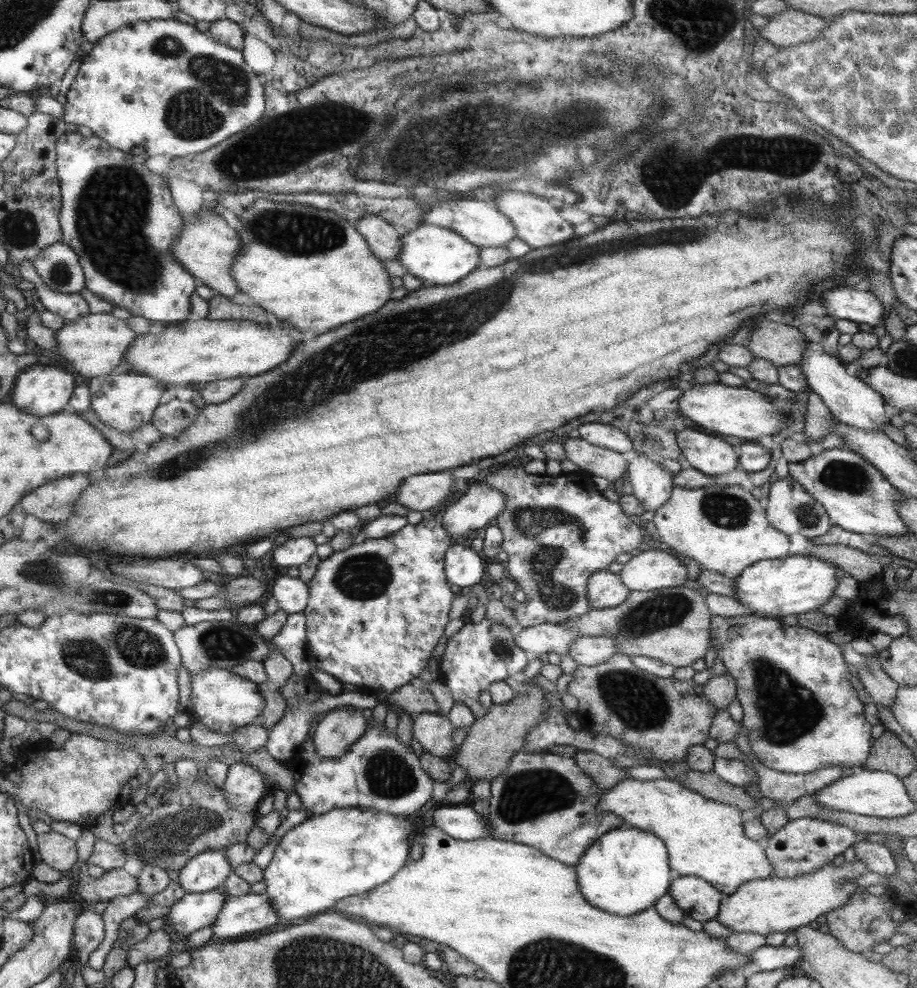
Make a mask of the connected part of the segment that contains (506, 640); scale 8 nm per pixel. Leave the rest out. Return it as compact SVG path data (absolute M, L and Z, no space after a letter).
M483 617L477 623L466 620L464 625L446 641L444 652L437 658L439 678L449 689L453 703L463 703L471 709L475 719L481 718L487 708L479 704L481 690L507 677L519 677L528 664L528 654L515 644L514 631L509 627Z

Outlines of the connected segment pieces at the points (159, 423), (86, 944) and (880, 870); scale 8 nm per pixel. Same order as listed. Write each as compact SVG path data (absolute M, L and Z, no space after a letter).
M174 399L167 404L159 404L153 411L150 423L162 437L176 438L190 427L196 416L196 407L191 401Z
M93 910L83 911L76 921L74 934L74 957L83 966L105 941L106 925L102 914Z
M863 840L852 844L852 848L856 858L868 866L868 872L889 877L897 871L895 860L881 843L872 844Z

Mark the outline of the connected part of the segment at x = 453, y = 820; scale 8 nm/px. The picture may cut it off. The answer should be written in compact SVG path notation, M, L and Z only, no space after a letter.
M470 803L441 805L432 814L432 825L462 841L485 839L489 835L489 819L481 819Z

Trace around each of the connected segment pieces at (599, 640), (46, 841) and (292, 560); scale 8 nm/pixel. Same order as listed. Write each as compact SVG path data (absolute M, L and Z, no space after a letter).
M579 636L573 640L569 650L565 655L575 660L575 663L581 666L596 666L601 664L605 658L617 653L615 649L616 642L607 637L586 637Z
M51 830L40 833L37 835L37 842L42 862L60 871L63 875L67 874L79 861L75 840L63 834Z
M310 537L287 539L281 546L272 550L275 566L290 568L291 573L299 564L305 564L315 552L315 544Z

